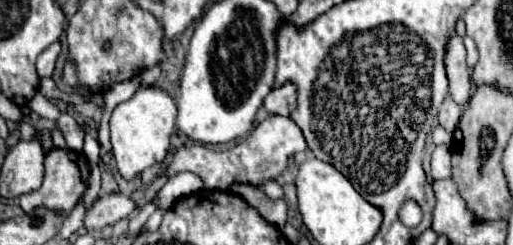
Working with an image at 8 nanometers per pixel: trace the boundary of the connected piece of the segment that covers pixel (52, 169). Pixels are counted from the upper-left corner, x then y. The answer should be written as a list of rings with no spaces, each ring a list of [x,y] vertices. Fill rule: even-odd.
[[[53,147],[45,157],[43,185],[37,191],[21,195],[19,205],[21,205],[21,209],[25,213],[29,213],[29,207],[35,209],[35,207],[41,207],[41,205],[69,213],[81,201],[81,197],[83,197],[83,193],[87,189],[87,183],[89,183],[89,175],[91,175],[91,169],[89,169],[89,161],[87,161],[85,153],[71,151],[71,149],[55,149]]]

